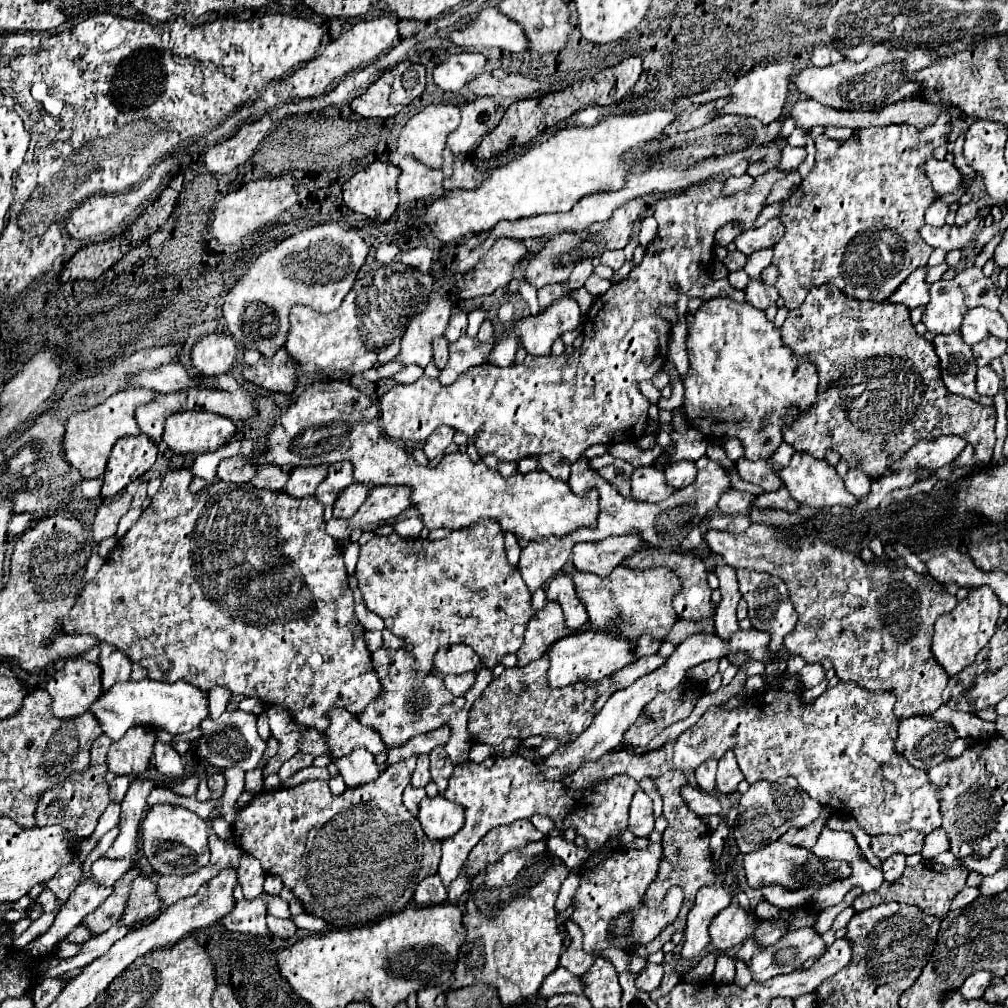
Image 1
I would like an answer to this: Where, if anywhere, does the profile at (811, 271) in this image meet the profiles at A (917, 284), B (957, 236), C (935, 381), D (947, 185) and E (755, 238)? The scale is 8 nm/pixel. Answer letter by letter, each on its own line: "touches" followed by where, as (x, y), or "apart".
A: touches (905, 280)
B: touches (922, 237)
C: touches (839, 291)
D: touches (928, 178)
E: touches (783, 234)

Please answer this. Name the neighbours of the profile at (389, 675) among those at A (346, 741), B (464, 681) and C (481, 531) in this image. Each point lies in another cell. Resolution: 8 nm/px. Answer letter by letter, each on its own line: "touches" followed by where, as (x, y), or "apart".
A: touches (375, 729)
B: touches (449, 690)
C: touches (414, 663)

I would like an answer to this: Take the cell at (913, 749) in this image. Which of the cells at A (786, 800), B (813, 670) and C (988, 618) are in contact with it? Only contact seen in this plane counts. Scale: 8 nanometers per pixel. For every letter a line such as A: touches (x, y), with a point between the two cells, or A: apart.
A: apart
B: apart
C: apart

